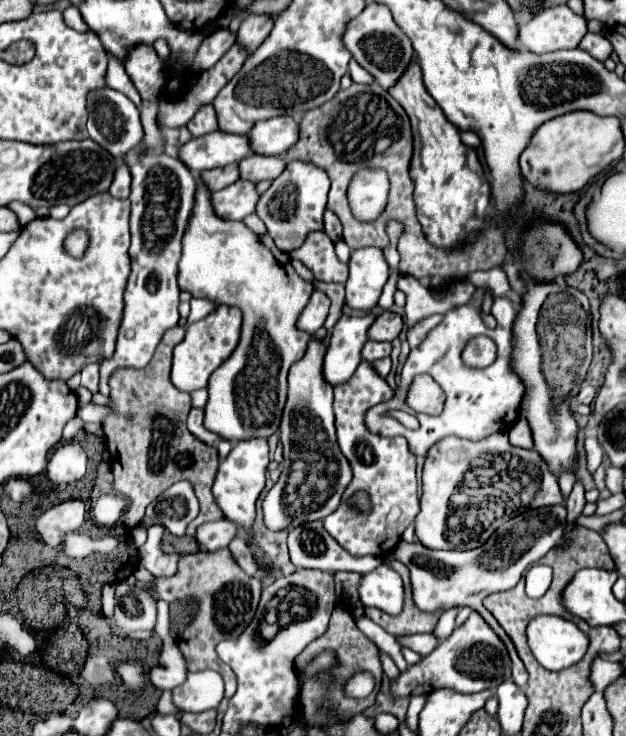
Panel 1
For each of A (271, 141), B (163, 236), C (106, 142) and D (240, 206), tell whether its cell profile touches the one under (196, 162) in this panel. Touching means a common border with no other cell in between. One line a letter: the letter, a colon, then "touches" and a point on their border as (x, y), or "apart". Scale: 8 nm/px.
A: touches (247, 144)
B: touches (185, 166)
C: apart
D: apart

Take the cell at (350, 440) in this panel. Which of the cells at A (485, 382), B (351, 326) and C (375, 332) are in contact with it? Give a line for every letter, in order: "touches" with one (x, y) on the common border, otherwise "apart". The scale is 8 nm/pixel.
A: touches (383, 435)
B: touches (351, 377)
C: apart

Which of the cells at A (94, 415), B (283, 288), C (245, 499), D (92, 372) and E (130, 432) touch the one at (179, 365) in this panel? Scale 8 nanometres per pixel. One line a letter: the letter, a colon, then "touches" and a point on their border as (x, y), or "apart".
A: apart
B: touches (238, 342)
C: apart
D: apart
E: touches (171, 366)

